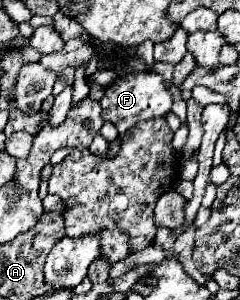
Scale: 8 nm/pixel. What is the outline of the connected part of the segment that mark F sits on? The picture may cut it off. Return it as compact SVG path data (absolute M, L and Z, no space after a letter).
M141 72L141 74L127 74L117 78L113 84L109 84L105 88L105 96L101 98L101 108L103 108L103 118L111 124L115 124L115 128L119 130L119 136L123 136L127 132L127 128L131 128L137 122L143 120L153 120L153 118L161 118L171 110L173 104L173 96L171 92L165 88L163 76L155 74L155 72Z

